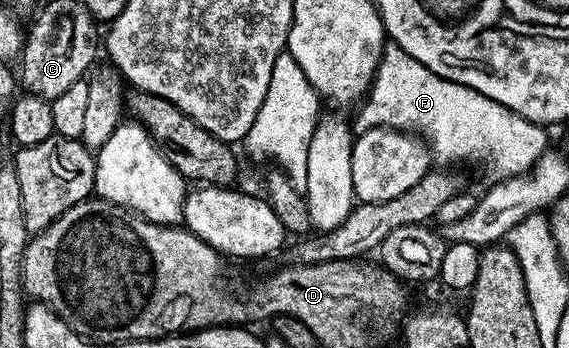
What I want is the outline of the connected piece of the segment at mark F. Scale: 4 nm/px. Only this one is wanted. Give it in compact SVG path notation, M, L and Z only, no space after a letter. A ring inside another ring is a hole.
M391 41L383 46L382 59L378 64L374 79L371 81L367 96L359 108L361 109L355 121L352 121L353 128L357 132L366 132L375 128L413 131L425 138L431 154L437 160L438 157L442 160L439 162L483 161L487 171L494 179L519 177L521 173L527 173L548 149L548 145L546 145L547 130L543 126L514 116L502 105L496 105L485 99L476 99L472 87L449 81L428 71L428 67L424 67L424 63L412 59L412 55L408 55L408 51L404 51Z

